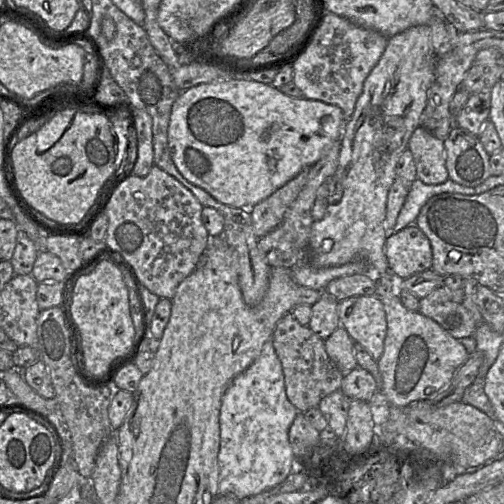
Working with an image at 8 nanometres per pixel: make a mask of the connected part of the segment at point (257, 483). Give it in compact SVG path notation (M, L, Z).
M269 339L263 346L262 351L258 358L241 374L239 374L237 377L235 377L232 382L230 383L229 387L227 388L226 392L222 396L222 404L221 404L221 410L220 410L220 447L219 447L219 452L218 452L218 462L219 462L219 477L218 477L218 496L219 495L225 495L225 494L233 494L238 500L244 500L245 498L248 498L250 496L257 495L259 493L262 493L268 489L271 489L278 484L282 483L296 468L296 458L293 454L291 445L289 443L289 438L288 438L288 431L293 423L294 419L298 415L298 413L304 413L304 412L299 412L295 406L289 401L287 395L286 395L286 389L285 389L285 381L284 381L284 374L283 374L283 368L281 365L281 362L275 352L274 345L273 345L273 340Z

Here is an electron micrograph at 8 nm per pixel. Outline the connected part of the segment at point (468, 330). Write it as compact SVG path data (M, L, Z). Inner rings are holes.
M443 285L420 299L419 312L433 319L457 340L474 337L478 326L463 304L452 300L450 291Z

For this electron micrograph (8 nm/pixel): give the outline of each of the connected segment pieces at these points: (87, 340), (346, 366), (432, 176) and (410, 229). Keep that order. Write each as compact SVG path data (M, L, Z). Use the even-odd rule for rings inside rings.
M104 261L91 274L81 277L75 286L71 314L79 331L85 368L93 379L100 380L116 358L129 352L135 335L129 293L120 271Z
M342 325L324 343L327 355L342 373L348 373L358 367L354 355L355 342Z
M419 125L408 140L417 178L425 184L441 184L448 178L445 164L445 148L441 139Z
M415 223L387 236L385 255L398 281L432 268L430 241Z

